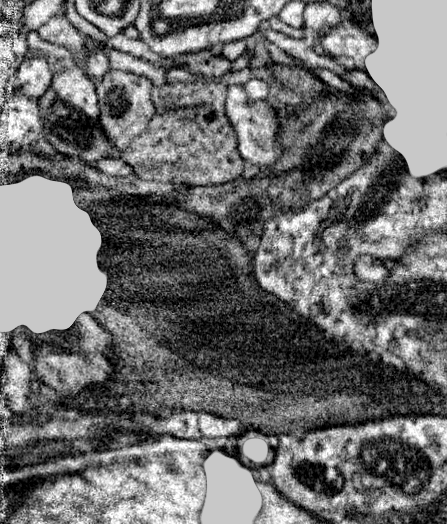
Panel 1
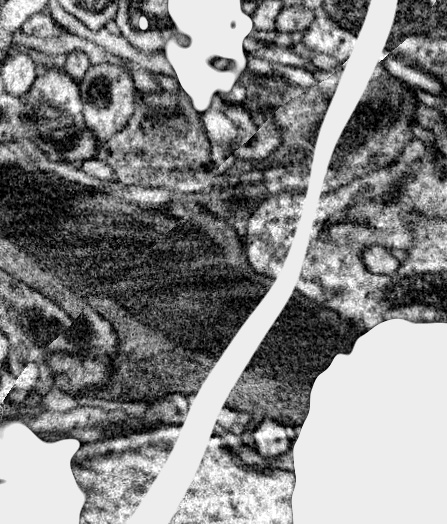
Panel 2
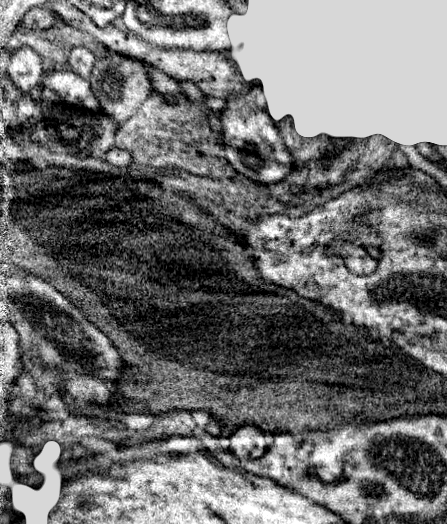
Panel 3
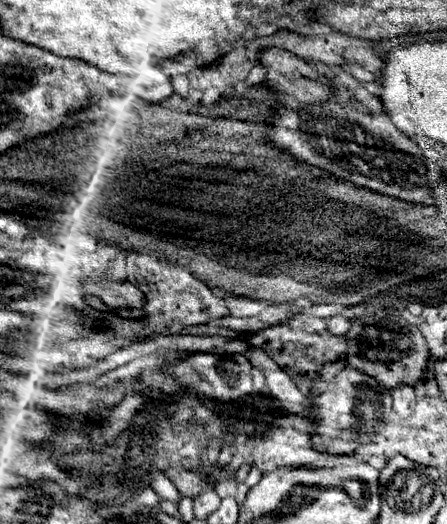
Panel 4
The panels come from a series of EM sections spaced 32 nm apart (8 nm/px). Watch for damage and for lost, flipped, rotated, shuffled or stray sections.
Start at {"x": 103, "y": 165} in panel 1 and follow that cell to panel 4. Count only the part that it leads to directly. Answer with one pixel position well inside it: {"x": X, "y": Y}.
{"x": 338, "y": 324}

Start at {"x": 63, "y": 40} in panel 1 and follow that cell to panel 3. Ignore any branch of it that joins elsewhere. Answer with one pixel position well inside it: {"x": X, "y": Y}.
{"x": 39, "y": 18}

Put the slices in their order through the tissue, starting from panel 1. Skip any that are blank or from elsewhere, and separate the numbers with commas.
1, 2, 3, 4

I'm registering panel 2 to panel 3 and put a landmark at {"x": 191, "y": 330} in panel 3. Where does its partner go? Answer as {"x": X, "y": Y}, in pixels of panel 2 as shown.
{"x": 188, "y": 307}

